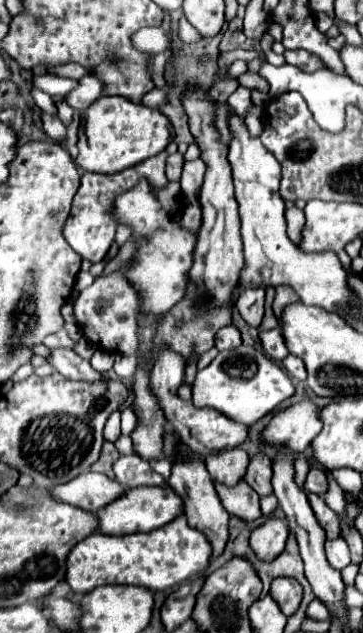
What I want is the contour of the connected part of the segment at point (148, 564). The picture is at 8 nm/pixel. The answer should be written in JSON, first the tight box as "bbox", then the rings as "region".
{"bbox":[67,517,211,595],"region":[[[177,517],[169,525],[163,525],[149,533],[133,533],[133,535],[121,535],[121,537],[107,537],[103,533],[93,533],[87,539],[79,541],[69,557],[67,557],[67,583],[71,589],[79,595],[85,595],[93,591],[99,585],[105,583],[121,583],[121,585],[141,585],[151,591],[163,591],[173,585],[179,585],[183,581],[189,581],[197,573],[201,573],[211,557],[211,543],[203,533],[187,525],[185,517]]]}

